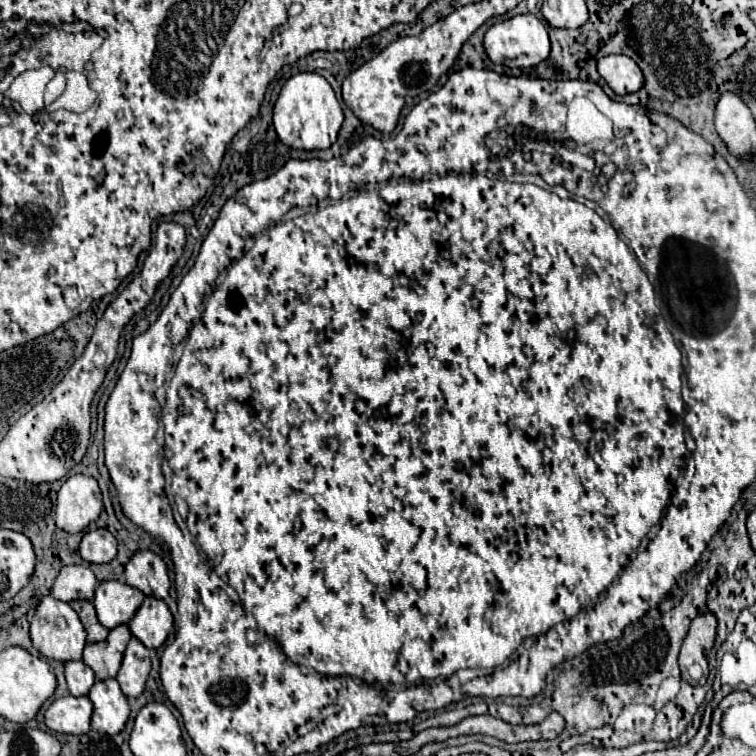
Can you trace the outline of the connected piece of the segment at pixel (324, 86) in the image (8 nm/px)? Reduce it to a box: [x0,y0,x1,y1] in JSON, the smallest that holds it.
[273,73,341,151]

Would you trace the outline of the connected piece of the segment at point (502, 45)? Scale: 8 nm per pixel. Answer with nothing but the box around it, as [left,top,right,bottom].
[485,13,549,67]

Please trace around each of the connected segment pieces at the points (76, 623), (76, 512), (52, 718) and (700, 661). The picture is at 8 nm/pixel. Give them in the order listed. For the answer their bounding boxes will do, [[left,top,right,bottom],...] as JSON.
[[31,593,85,661],[55,475,103,533],[45,695,93,733],[679,613,717,685]]

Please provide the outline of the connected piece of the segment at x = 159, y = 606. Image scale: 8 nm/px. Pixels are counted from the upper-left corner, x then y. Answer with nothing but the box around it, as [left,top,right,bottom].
[129,597,173,649]

